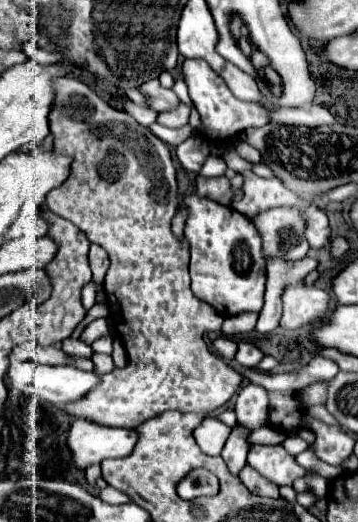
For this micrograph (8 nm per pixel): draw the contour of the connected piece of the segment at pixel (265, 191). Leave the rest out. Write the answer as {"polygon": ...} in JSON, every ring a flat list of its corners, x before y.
{"polygon":[[241,171,243,175,243,195,239,201,233,203,233,207,243,213,245,217,255,217,261,211,267,211,275,205,295,205,295,197,283,189,281,181,271,177,271,179,261,179,251,171]]}

